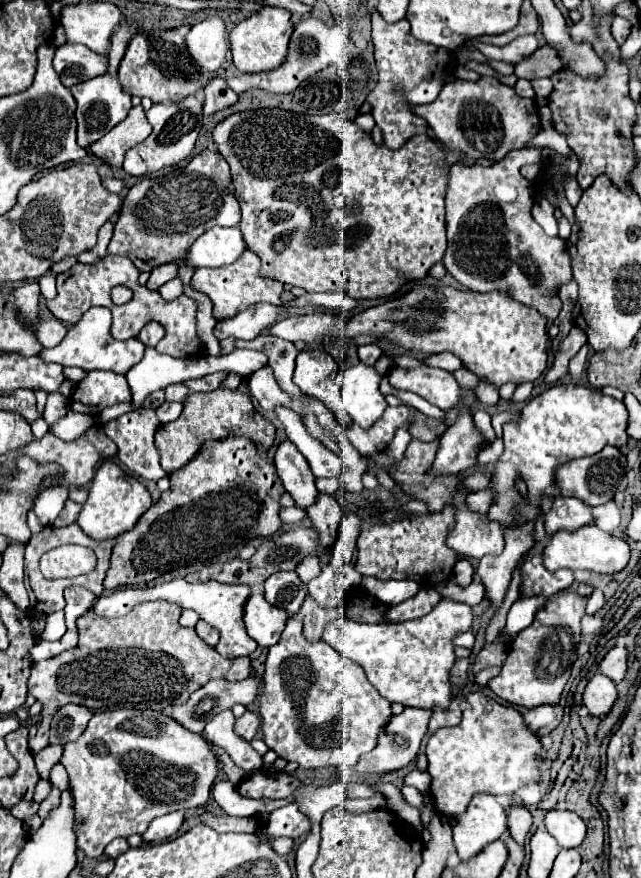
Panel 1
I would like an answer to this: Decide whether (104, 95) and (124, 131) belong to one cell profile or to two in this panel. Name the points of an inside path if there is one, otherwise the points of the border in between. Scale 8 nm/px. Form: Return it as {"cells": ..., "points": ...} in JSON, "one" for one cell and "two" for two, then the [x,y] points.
{"cells":"two","points":[[89,149],[91,144],[103,138],[119,122],[125,120],[132,107]]}

